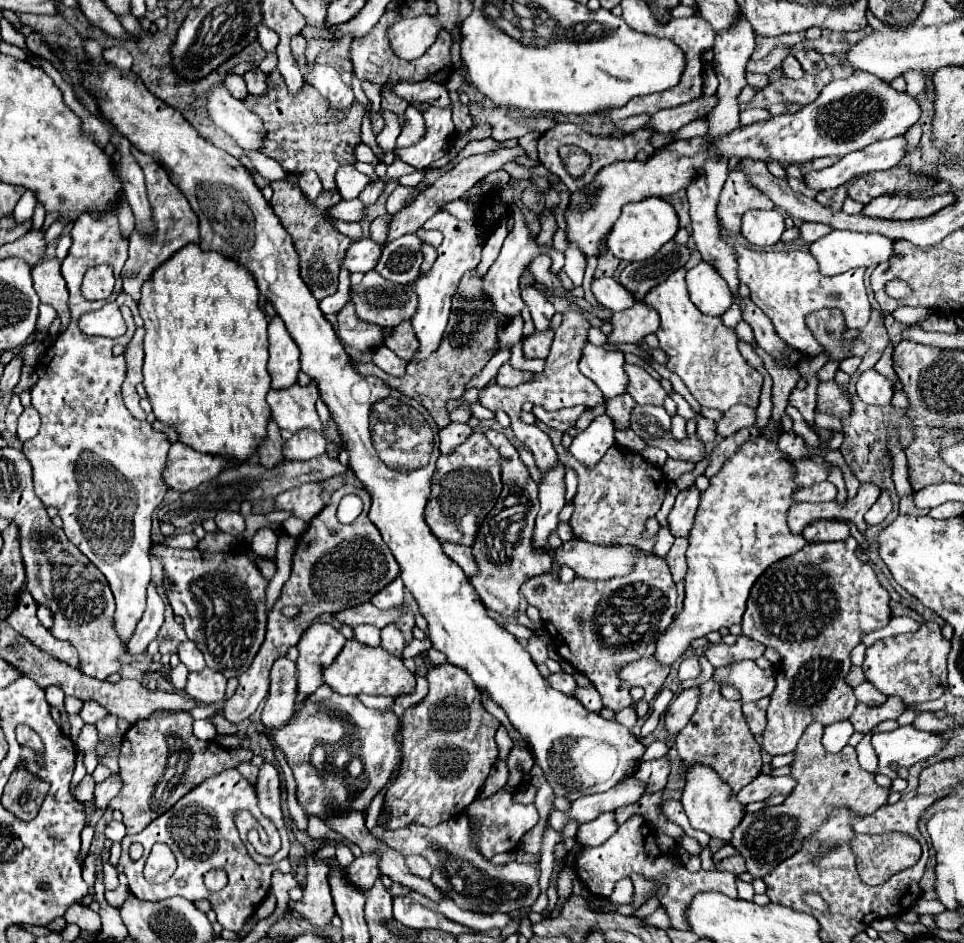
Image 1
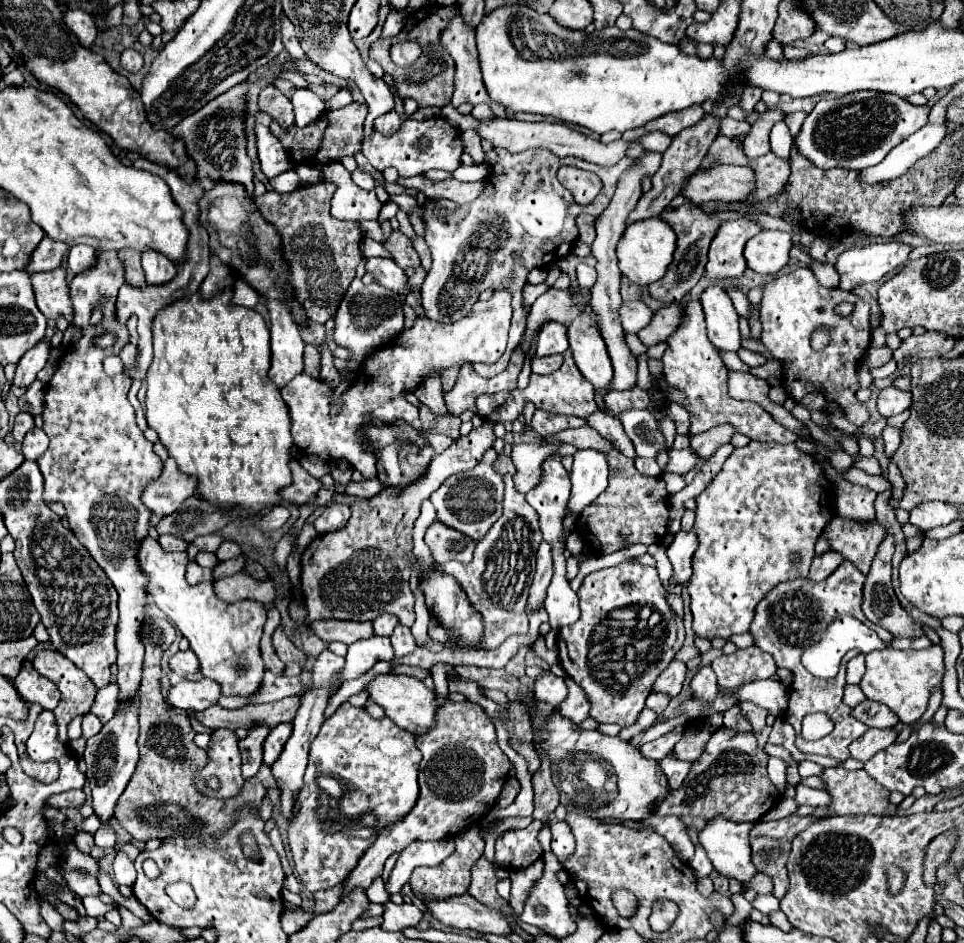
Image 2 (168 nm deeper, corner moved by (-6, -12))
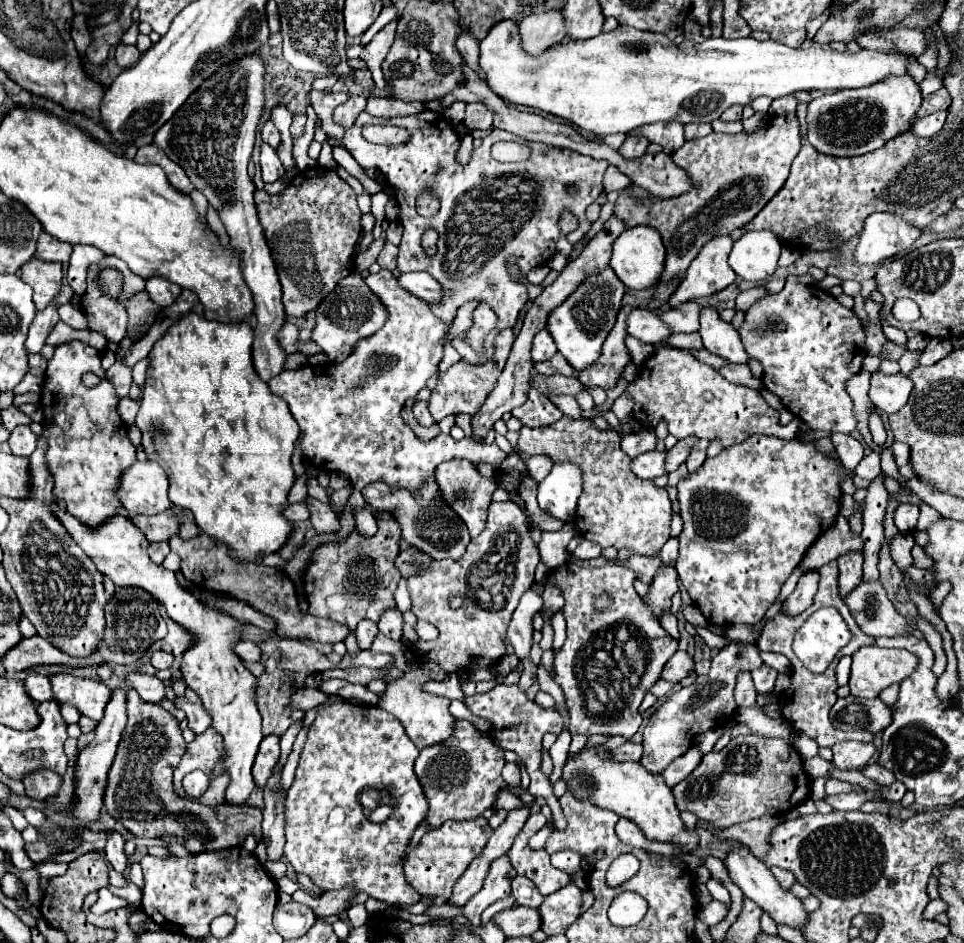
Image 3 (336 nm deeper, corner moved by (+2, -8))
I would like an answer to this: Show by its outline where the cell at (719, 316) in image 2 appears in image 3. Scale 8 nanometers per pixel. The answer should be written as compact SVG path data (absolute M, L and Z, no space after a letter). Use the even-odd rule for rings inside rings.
M706 306L700 312L700 336L708 352L726 358L732 364L748 362L748 354L738 332L730 322L724 322L716 308Z

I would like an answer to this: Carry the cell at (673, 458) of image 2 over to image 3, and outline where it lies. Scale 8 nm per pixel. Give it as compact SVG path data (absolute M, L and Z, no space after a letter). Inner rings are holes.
M650 450L640 454L638 458L634 458L632 462L632 472L640 474L640 478L658 478L662 474L666 474L666 452L660 450Z

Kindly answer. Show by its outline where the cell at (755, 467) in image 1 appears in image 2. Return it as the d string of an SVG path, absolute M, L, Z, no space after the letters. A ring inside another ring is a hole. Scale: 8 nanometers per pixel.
M748 442L744 448L736 448L724 462L720 474L696 496L696 522L694 532L698 536L698 550L692 556L692 578L688 592L692 598L694 632L704 638L730 638L732 634L748 632L754 620L756 604L780 582L806 578L814 544L824 532L826 524L836 514L836 502L832 502L832 482L826 478L824 468L814 456L798 450L794 444L776 442ZM792 552L798 562L792 562Z

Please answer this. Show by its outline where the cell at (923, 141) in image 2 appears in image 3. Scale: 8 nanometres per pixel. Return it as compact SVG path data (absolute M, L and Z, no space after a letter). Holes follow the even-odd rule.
M934 112L930 116L918 118L910 132L914 136L934 136L944 126L944 120L946 120L946 112Z

